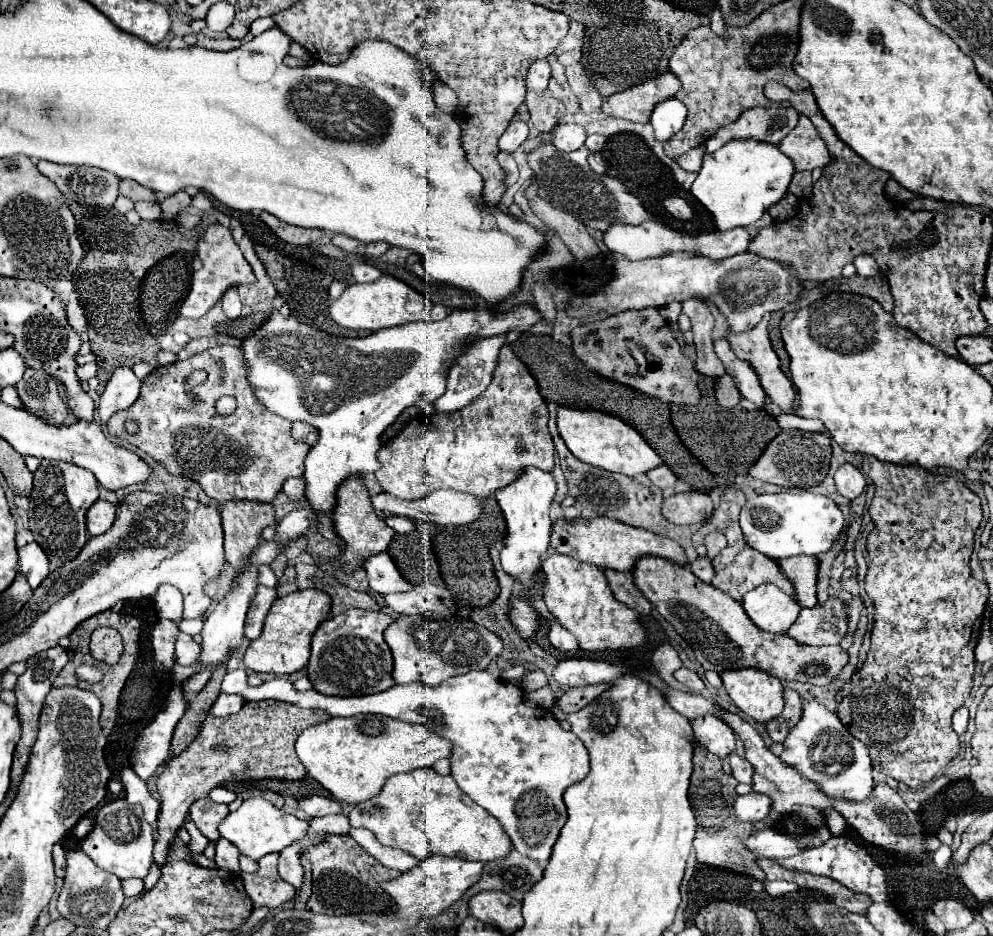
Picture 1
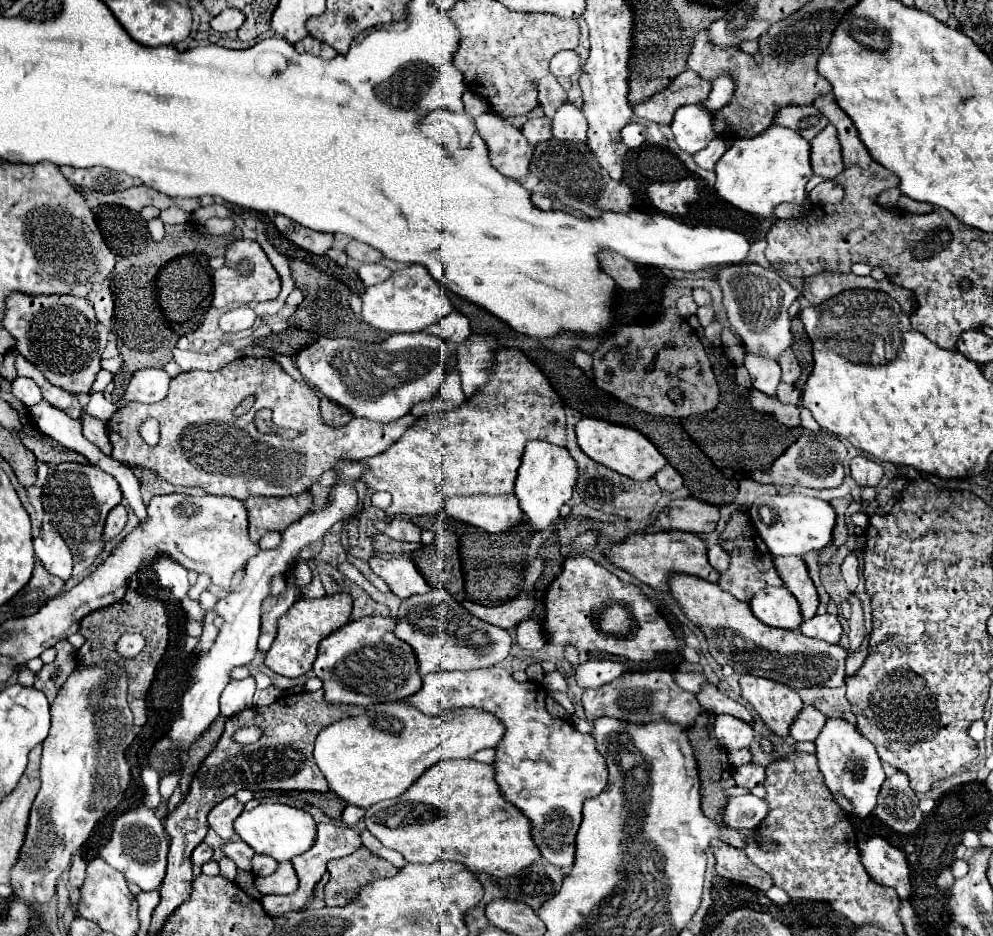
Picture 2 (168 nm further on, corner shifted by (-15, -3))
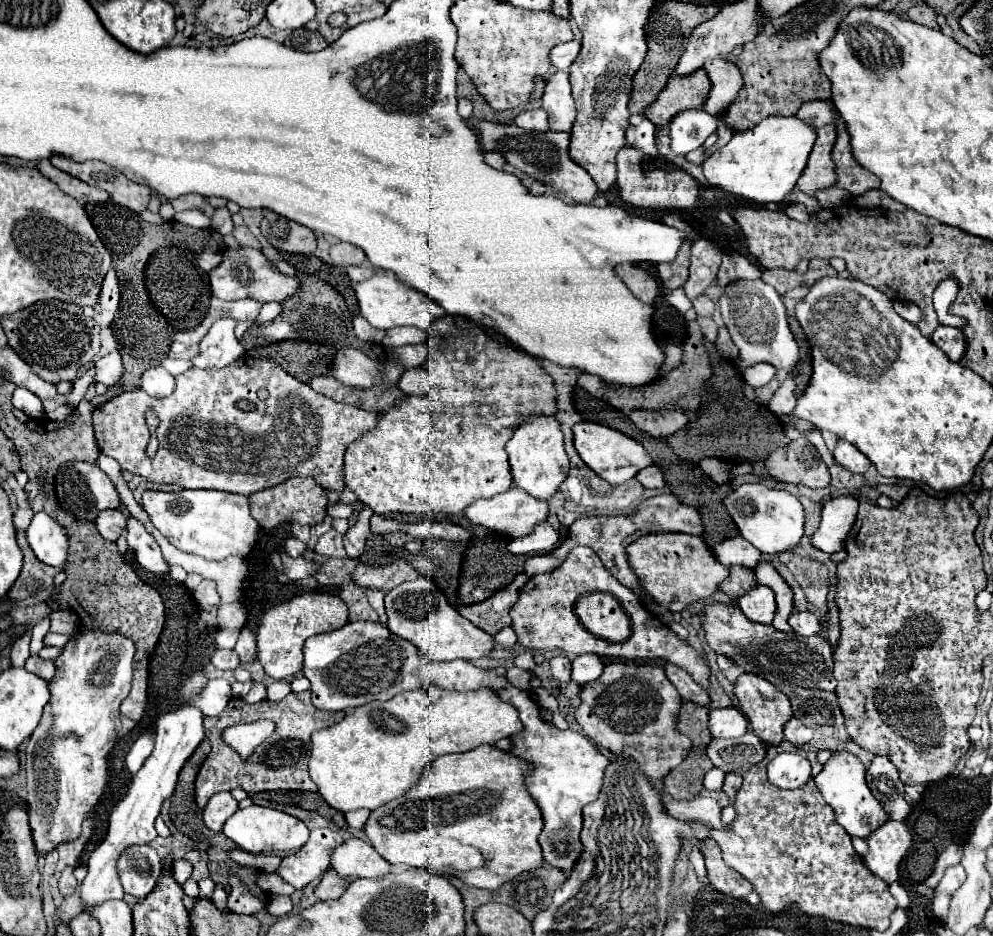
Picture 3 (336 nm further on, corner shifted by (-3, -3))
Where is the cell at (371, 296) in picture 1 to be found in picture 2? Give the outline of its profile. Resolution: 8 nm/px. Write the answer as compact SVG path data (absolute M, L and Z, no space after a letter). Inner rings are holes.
M408 265L404 269L398 269L386 281L368 287L362 295L362 321L374 329L388 333L424 331L444 319L450 311L452 305L446 293L424 269L424 265Z

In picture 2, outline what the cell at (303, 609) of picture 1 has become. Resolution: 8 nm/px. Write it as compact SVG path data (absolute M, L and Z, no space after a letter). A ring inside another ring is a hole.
M348 593L338 595L324 595L320 599L298 599L286 615L278 619L278 635L266 653L264 665L284 677L300 677L308 673L314 665L314 659L318 655L318 643L330 635L336 627L342 627L350 621L352 611L352 597Z

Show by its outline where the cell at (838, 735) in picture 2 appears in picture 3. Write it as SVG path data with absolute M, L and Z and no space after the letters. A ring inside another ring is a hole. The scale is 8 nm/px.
M848 751L836 753L830 761L824 763L824 769L814 777L820 793L824 795L826 803L836 813L836 821L846 829L848 835L866 839L872 831L876 831L880 825L884 825L890 817L884 805L872 795L870 787L866 785L866 767Z

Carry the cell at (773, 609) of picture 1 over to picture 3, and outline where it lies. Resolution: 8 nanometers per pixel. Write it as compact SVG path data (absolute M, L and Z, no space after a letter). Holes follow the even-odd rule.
M756 585L754 589L750 589L738 599L738 607L750 621L770 625L776 613L774 591L766 585Z

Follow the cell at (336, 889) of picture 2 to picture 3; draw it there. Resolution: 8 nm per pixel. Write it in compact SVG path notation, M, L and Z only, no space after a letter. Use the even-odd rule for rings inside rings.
M328 869L326 871L326 875L322 877L322 881L320 881L320 885L316 887L316 897L318 899L322 899L322 901L328 901L328 899L336 899L338 895L342 895L344 893L344 889L346 889L346 883L350 883L350 881L354 881L354 879L342 879L342 877L338 877L336 875L336 871L334 869Z

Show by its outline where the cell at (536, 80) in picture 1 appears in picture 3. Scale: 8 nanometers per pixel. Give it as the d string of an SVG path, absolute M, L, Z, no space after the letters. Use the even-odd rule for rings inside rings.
M572 39L572 41L566 41L566 43L560 43L556 45L552 51L550 51L550 61L556 69L564 69L564 67L570 67L574 63L574 59L578 57L580 53L580 39Z

